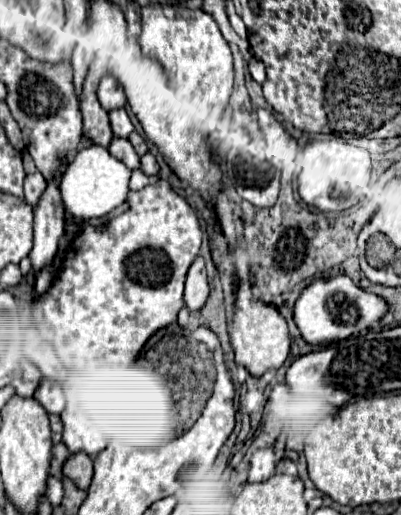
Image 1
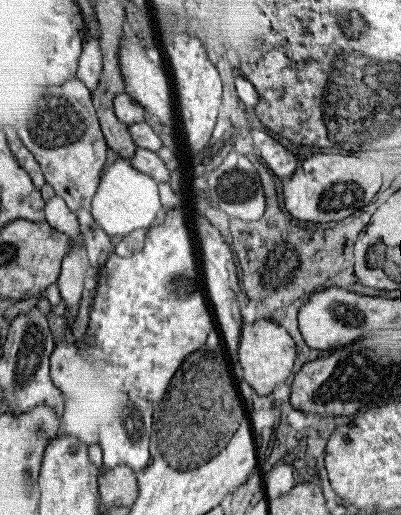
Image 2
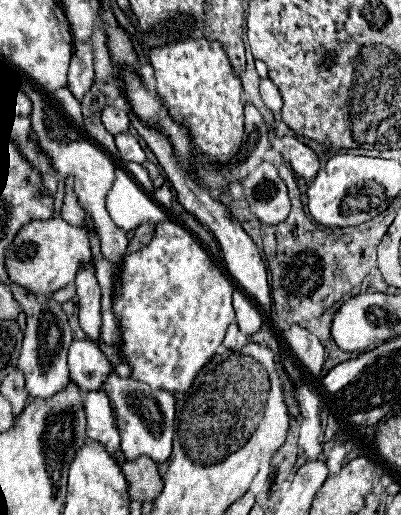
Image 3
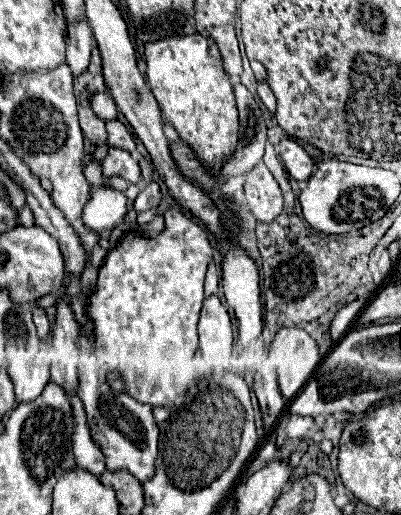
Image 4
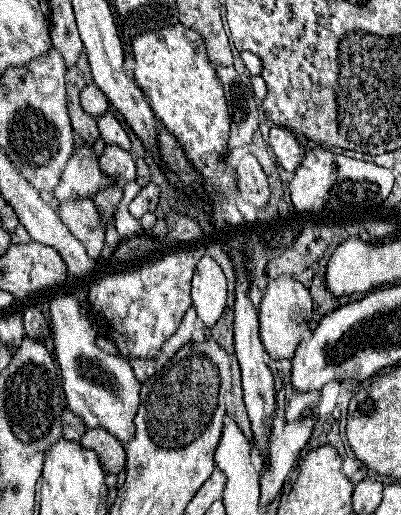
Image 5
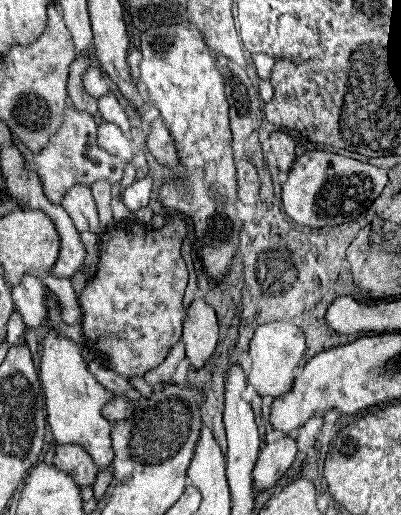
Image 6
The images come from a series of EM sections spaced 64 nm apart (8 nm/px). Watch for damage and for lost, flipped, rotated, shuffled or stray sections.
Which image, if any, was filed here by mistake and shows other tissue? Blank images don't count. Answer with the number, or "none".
none

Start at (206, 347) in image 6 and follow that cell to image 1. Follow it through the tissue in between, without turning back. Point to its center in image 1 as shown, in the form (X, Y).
(197, 288)

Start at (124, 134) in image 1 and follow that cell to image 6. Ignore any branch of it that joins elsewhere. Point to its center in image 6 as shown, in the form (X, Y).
(112, 111)

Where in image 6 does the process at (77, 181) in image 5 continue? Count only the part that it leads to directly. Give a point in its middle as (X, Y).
(73, 156)

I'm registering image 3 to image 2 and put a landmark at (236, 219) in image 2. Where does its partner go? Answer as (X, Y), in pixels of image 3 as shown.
(265, 223)

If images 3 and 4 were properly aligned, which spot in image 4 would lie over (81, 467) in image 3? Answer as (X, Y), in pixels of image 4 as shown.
(65, 478)

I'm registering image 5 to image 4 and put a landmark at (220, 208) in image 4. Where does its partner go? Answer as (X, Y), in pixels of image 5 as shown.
(214, 198)

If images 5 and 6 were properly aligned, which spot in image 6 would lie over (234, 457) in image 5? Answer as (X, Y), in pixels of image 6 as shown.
(209, 479)

